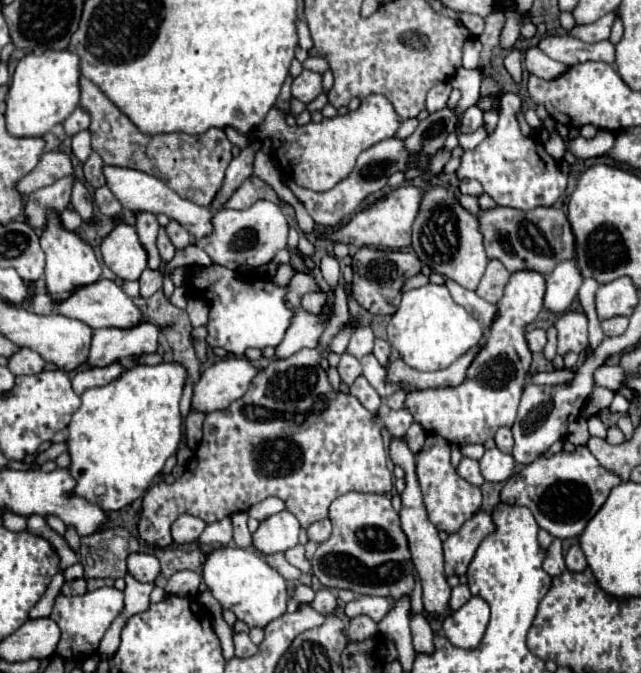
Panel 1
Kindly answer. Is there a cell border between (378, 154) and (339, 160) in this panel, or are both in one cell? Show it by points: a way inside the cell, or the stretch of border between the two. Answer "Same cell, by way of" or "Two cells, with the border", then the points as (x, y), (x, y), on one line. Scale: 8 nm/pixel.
Two cells, with the border (333, 187), (351, 174), (351, 171), (355, 168), (358, 156), (363, 151), (372, 147), (375, 143), (383, 141), (383, 139), (395, 136)

